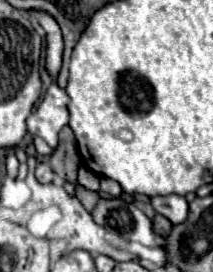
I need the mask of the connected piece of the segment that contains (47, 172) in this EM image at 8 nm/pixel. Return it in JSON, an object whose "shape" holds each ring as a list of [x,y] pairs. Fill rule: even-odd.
{"shape":[[[40,162],[40,164],[36,166],[36,178],[38,178],[42,184],[52,182],[52,180],[54,180],[54,170],[52,170],[46,162]]]}

